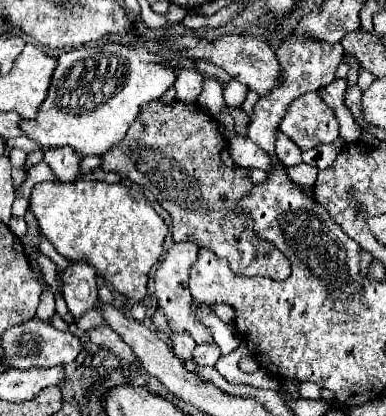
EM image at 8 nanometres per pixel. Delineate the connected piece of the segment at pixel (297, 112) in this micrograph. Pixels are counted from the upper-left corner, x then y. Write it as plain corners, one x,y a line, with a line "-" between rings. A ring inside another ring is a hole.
311,91
289,105
279,131
307,151
323,143
333,143
339,137
339,123
335,111
323,101
319,91

